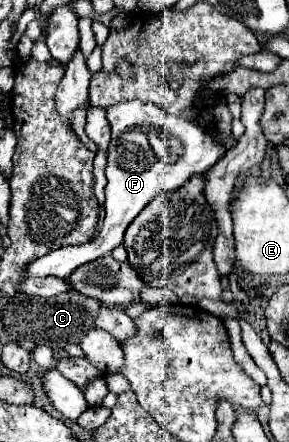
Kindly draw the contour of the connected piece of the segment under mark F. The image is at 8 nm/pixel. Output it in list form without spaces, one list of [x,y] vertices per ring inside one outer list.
[[[130,100],[118,102],[106,108],[106,118],[112,128],[112,142],[108,148],[108,166],[106,166],[106,218],[98,236],[80,246],[66,246],[54,250],[28,266],[28,276],[60,276],[66,278],[78,266],[98,260],[112,252],[112,248],[124,242],[124,232],[128,224],[142,212],[142,208],[162,192],[176,190],[184,186],[194,174],[210,170],[218,158],[224,156],[226,148],[216,144],[210,134],[206,134],[196,124],[166,114],[158,104]]]

